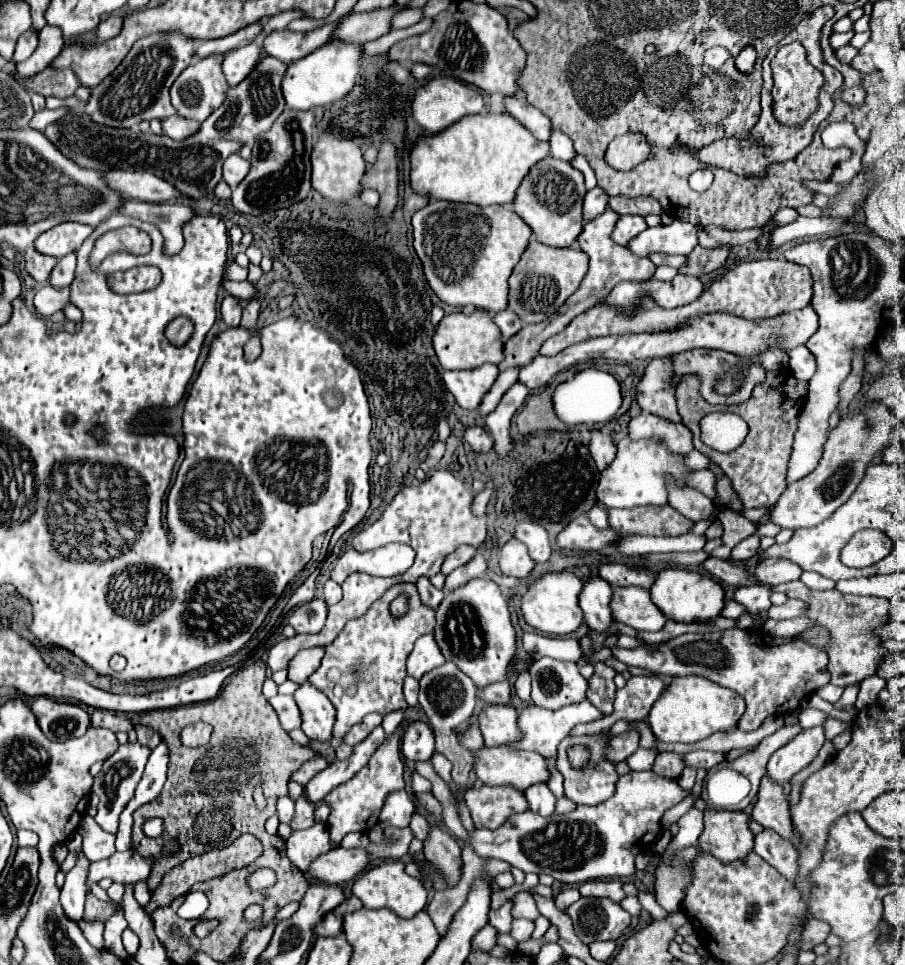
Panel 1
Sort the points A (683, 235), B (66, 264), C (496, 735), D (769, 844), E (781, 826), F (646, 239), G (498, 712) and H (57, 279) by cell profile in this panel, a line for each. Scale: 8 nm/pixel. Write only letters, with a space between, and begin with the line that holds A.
A F
B H
C G
D
E

